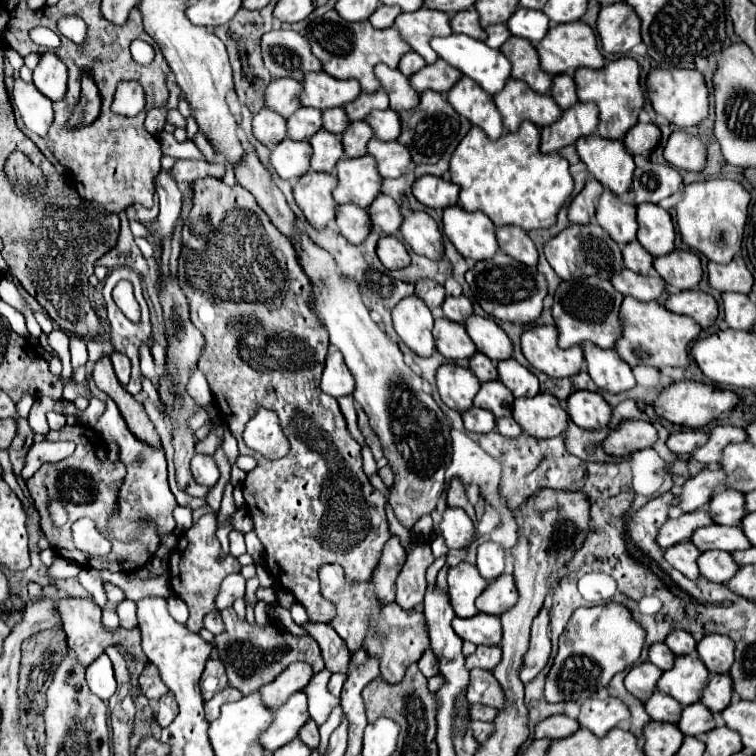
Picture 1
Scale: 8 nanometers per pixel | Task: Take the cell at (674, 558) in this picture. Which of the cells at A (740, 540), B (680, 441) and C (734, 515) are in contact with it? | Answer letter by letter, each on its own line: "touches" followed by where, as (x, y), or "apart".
A: touches (695, 546)
B: apart
C: apart

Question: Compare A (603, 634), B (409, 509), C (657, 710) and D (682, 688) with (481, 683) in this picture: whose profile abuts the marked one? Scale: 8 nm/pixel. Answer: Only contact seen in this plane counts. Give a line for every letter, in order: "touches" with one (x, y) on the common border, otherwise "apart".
A: apart
B: apart
C: apart
D: apart

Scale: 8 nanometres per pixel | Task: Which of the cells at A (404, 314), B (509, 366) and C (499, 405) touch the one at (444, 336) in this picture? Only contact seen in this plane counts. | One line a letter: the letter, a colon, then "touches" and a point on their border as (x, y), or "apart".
A: touches (433, 336)
B: apart
C: apart

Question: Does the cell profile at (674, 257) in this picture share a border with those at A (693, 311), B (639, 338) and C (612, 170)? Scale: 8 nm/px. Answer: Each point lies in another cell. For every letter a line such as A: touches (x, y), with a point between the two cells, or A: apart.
A: touches (686, 289)
B: apart
C: apart

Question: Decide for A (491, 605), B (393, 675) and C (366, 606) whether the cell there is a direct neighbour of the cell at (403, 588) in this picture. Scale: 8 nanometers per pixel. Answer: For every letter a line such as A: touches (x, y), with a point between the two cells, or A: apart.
A: apart
B: touches (402, 607)
C: apart

